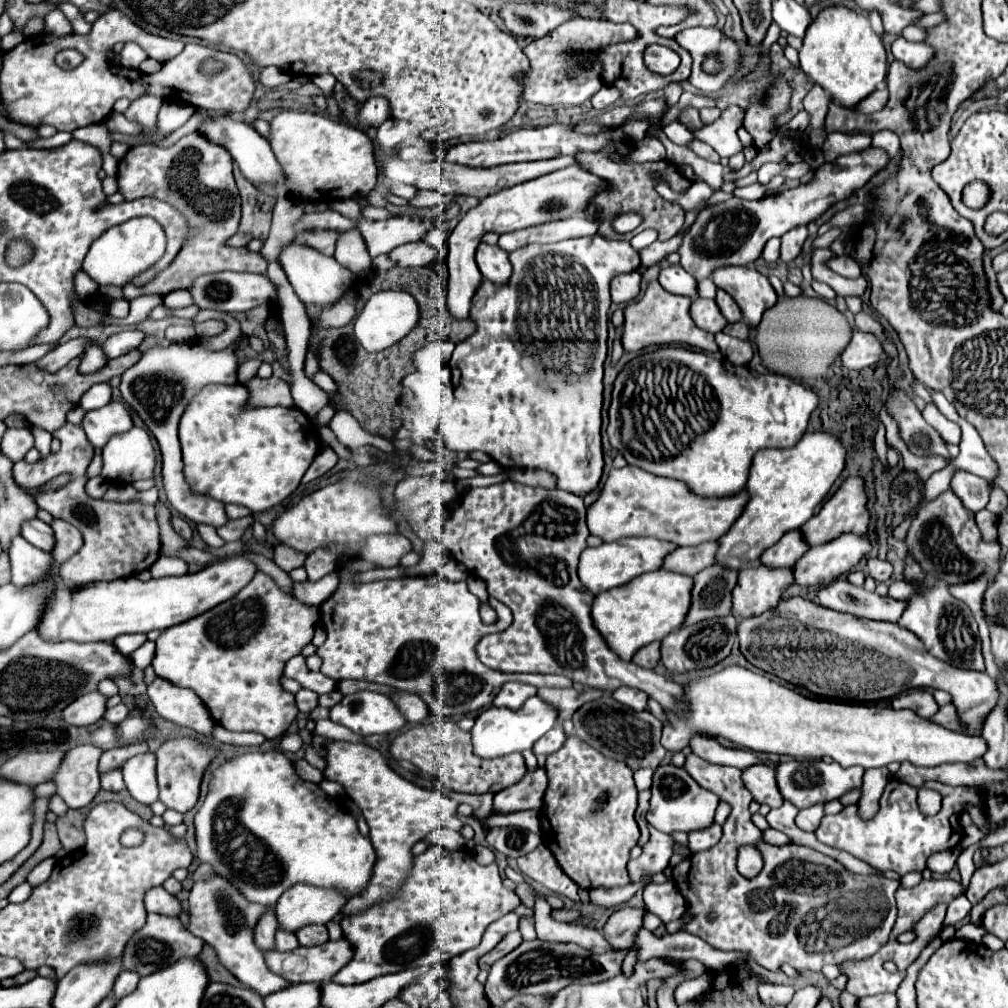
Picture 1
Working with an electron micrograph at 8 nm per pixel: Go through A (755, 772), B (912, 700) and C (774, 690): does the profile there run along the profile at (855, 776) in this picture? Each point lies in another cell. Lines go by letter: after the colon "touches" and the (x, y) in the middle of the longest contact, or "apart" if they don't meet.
A: touches (777, 785)
B: apart
C: touches (849, 766)

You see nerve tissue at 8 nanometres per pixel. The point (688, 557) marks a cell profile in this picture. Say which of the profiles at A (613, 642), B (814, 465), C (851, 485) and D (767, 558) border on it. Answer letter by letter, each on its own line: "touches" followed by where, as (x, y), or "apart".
A: touches (676, 572)
B: touches (715, 552)
C: apart
D: apart

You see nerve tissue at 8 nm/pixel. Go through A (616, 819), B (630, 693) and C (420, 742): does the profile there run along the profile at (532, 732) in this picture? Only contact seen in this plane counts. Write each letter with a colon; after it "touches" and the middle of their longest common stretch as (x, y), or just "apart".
A: apart
B: apart
C: touches (486, 758)

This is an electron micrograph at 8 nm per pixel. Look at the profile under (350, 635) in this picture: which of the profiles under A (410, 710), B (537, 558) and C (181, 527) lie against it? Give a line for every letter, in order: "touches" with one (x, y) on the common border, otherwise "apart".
A: touches (419, 698)
B: touches (503, 630)
C: apart

